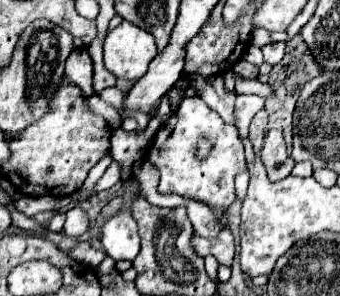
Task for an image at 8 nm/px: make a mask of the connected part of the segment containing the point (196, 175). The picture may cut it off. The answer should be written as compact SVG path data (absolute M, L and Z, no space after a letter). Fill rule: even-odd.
M186 97L174 115L174 121L176 127L170 131L170 135L166 139L160 139L158 135L158 139L148 151L152 163L160 171L158 189L162 193L180 193L184 197L196 197L200 201L226 209L236 197L234 177L246 169L244 147L238 137L238 129L224 123L222 117L198 97ZM198 137L210 137L214 141L214 149L206 161L198 161L194 157L194 145L198 143Z

